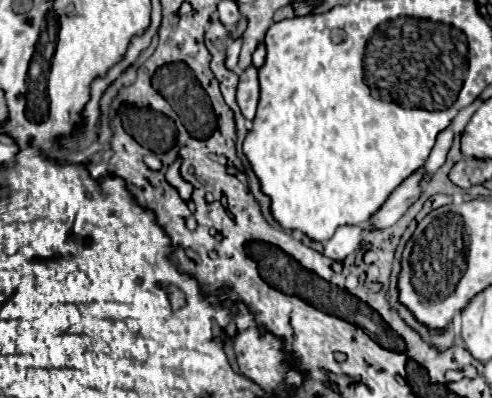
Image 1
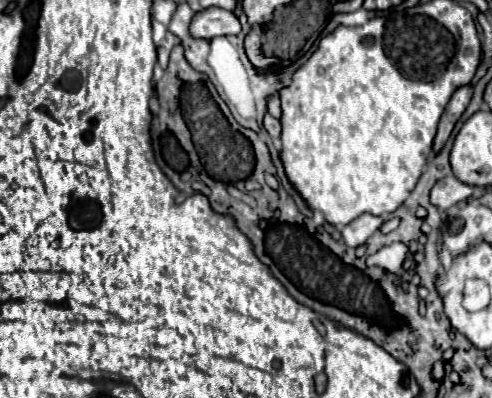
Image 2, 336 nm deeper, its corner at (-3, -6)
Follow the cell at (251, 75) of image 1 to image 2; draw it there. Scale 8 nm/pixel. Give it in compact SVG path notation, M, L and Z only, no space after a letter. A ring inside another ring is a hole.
M265 114L265 118L263 118L263 126L265 126L265 130L269 132L269 136L271 136L273 140L279 142L279 138L281 138L281 122L275 120L271 114Z

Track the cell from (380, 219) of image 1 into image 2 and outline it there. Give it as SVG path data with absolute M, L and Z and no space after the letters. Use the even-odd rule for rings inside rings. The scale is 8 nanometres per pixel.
M465 84L465 86L461 86L461 88L457 88L455 94L451 96L451 100L449 100L449 104L447 104L447 108L445 108L445 112L443 112L443 116L441 116L441 122L439 122L439 130L437 130L435 146L433 146L435 150L441 150L441 146L447 142L447 138L449 138L455 122L457 122L457 120L461 118L461 114L465 112L471 96L473 96L473 86L471 86L471 84Z

